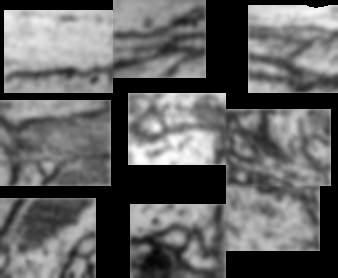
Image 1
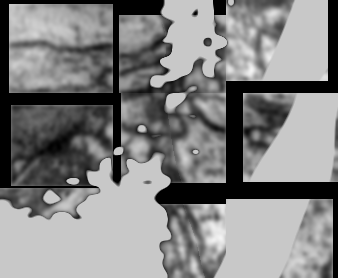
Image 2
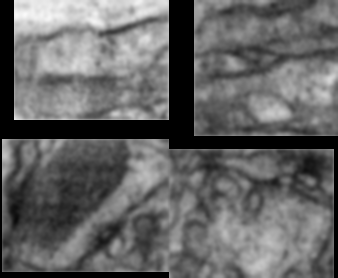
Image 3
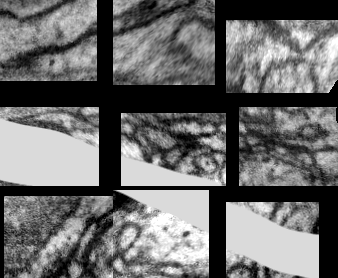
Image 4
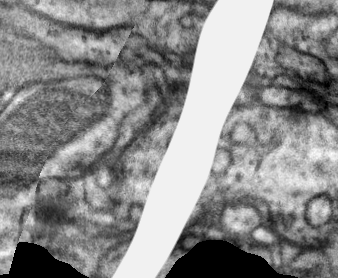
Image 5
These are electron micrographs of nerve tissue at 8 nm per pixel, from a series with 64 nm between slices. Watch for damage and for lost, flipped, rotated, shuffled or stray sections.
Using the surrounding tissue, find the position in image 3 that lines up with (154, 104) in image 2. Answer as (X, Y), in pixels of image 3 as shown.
(217, 116)

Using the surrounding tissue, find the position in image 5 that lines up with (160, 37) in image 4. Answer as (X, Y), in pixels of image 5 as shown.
(174, 16)

